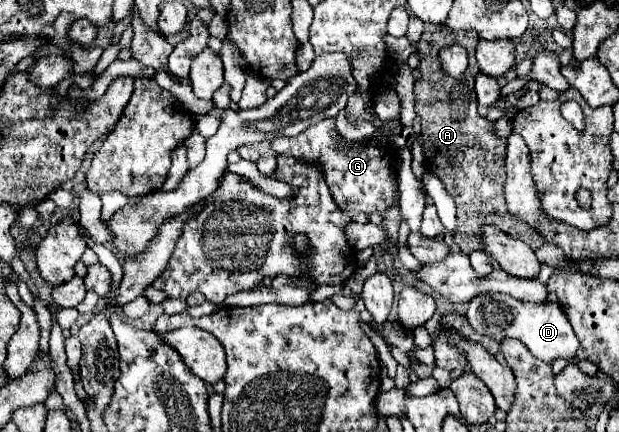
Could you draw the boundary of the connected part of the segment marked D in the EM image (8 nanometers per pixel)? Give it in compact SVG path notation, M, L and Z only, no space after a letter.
M482 294L470 302L466 320L476 332L492 336L496 342L506 336L524 342L528 350L544 362L552 362L554 358L574 358L576 350L580 348L580 342L570 326L564 308L560 306L560 302L554 300L546 300L540 304L514 300L506 294Z

